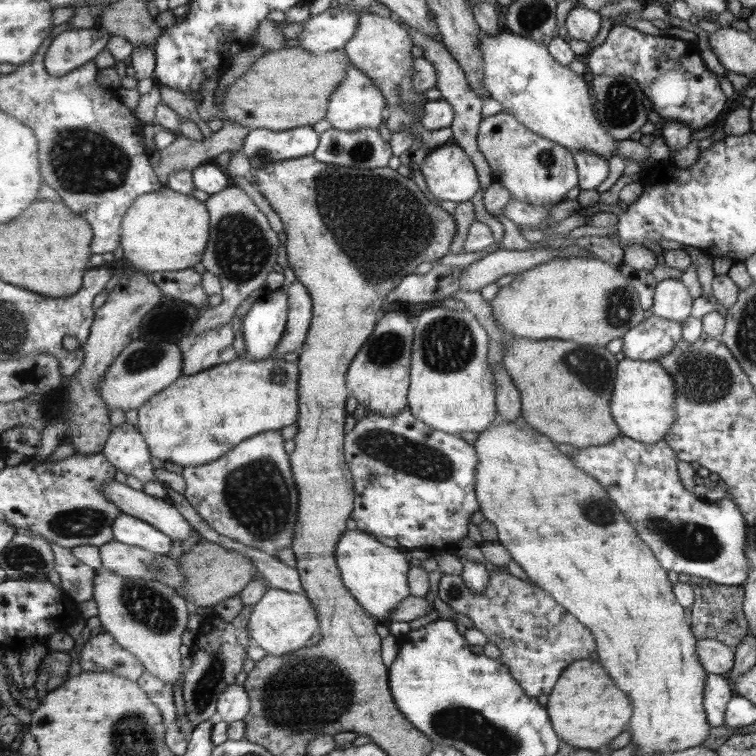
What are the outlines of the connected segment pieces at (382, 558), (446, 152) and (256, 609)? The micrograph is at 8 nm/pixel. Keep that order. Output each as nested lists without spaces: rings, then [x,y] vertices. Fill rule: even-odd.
[[[358,528],[346,529],[337,543],[337,565],[341,569],[341,578],[345,586],[354,598],[357,598],[357,601],[379,621],[388,620],[397,606],[412,594],[409,580],[406,580],[406,572],[411,564],[408,564],[400,548],[384,546],[370,533]]]
[[[457,144],[431,149],[419,165],[428,192],[437,200],[466,202],[480,188],[480,176],[473,160]]]
[[[271,587],[253,605],[248,626],[254,643],[263,648],[266,655],[272,656],[282,656],[307,646],[314,632],[320,629],[317,609],[310,602],[308,595],[292,594],[290,591]]]

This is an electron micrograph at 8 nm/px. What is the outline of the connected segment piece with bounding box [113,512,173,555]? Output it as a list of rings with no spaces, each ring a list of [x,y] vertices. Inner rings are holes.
[[[120,513],[113,522],[114,540],[139,546],[154,554],[169,554],[173,540],[157,527],[134,515]]]

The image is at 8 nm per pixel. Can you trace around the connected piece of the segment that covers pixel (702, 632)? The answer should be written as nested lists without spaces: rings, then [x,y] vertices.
[[[691,576],[695,601],[691,604],[690,622],[697,638],[718,639],[726,646],[738,646],[749,634],[749,626],[743,611],[745,590],[742,585],[721,585],[701,576]]]

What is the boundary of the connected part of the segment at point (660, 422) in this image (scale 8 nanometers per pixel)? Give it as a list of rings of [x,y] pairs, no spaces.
[[[625,358],[618,362],[614,402],[610,402],[610,406],[614,406],[614,420],[622,428],[621,433],[650,445],[665,440],[677,421],[676,391],[672,375],[657,361]]]

